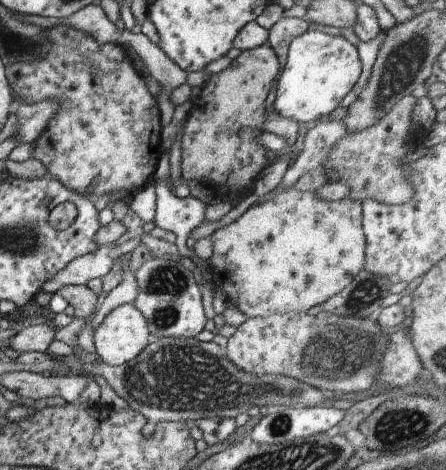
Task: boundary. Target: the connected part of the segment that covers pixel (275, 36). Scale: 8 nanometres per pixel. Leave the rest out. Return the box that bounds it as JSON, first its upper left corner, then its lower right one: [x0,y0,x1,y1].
[266,17,309,62]

